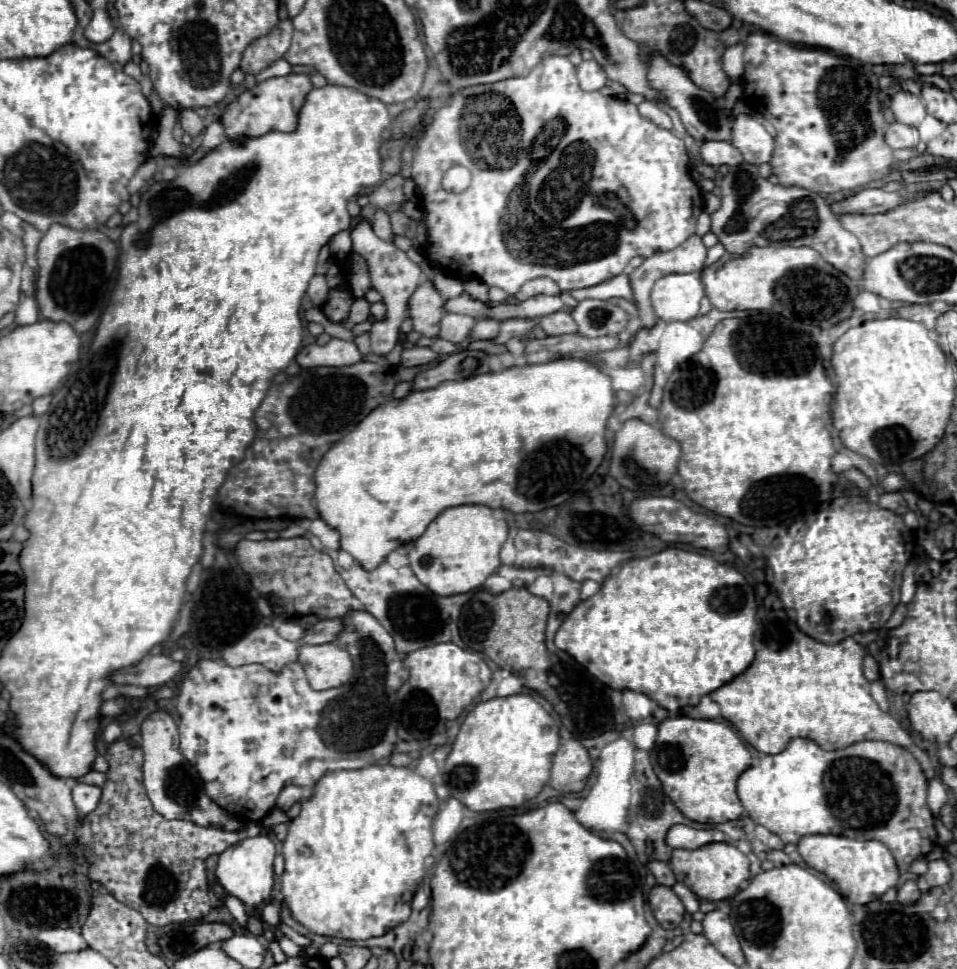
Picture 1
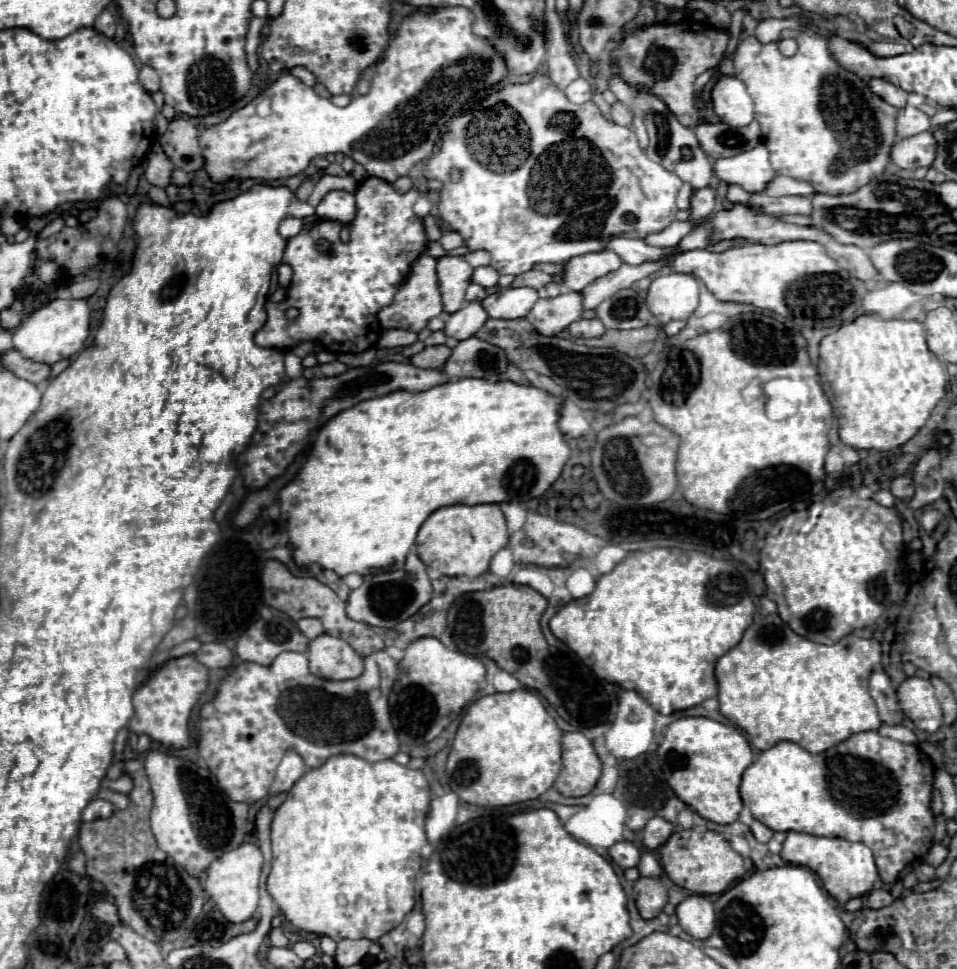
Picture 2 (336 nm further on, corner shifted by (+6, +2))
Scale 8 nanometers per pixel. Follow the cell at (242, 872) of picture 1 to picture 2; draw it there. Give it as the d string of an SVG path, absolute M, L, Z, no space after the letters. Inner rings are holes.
M241 844L239 848L219 856L209 866L205 878L205 892L229 922L245 922L257 910L261 866L263 866L263 854L257 844Z

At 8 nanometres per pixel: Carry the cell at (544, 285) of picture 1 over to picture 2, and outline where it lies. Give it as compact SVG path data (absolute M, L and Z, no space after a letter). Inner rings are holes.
M529 270L529 272L525 272L525 274L519 274L511 286L515 286L515 288L519 288L519 286L529 286L529 288L539 290L539 288L543 288L545 284L549 284L551 280L553 280L553 276L549 276L549 274L541 272L541 270Z

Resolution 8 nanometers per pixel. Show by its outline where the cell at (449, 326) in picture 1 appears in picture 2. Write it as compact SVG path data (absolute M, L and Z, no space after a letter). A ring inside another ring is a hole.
M465 302L459 312L447 316L445 334L457 340L467 340L477 334L477 330L487 322L487 312L479 302Z

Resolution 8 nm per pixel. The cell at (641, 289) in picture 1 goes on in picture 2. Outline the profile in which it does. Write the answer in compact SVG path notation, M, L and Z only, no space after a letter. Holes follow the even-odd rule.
M589 252L587 256L573 256L563 264L563 284L569 290L583 290L589 282L617 270L621 266L621 258L611 252Z

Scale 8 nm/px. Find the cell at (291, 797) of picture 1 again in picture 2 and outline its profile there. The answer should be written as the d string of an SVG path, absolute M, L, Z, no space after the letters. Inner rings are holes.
M287 750L287 754L283 756L279 768L277 768L277 774L275 774L275 780L271 784L271 794L277 794L277 792L287 792L291 790L291 786L307 772L307 766L303 762L303 758L295 752L295 750Z

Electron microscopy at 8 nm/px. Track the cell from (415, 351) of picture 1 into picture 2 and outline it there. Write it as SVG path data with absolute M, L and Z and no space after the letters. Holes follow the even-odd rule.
M429 346L423 352L411 358L411 364L417 368L441 368L451 356L451 348L447 346Z

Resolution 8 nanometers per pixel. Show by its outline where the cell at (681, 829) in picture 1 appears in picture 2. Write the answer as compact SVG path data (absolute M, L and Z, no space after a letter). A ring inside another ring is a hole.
M651 818L643 828L643 844L649 850L659 848L673 834L673 826L663 818Z

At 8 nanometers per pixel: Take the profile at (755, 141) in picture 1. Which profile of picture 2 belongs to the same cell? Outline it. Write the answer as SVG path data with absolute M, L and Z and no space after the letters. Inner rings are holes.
M721 76L711 90L711 102L719 120L733 128L747 126L753 120L753 100L737 76Z

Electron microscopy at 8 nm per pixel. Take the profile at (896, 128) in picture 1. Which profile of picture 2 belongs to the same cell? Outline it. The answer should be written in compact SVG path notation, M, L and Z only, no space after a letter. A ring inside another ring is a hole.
M905 106L899 110L899 116L897 116L897 136L899 138L915 136L915 134L927 132L927 130L931 130L931 124L929 124L929 116L925 112L921 112L919 108L913 108L913 106Z

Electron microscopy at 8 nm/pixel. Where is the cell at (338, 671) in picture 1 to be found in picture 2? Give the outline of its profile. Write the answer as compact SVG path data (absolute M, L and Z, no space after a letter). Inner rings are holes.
M317 636L309 642L307 656L311 672L325 680L357 678L363 672L363 656L337 636Z

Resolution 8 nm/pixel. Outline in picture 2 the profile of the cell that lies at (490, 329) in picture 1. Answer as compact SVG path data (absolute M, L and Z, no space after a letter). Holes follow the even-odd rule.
M565 292L555 298L537 300L527 320L543 336L557 336L561 330L569 328L571 322L579 320L583 312L583 296L579 292Z

